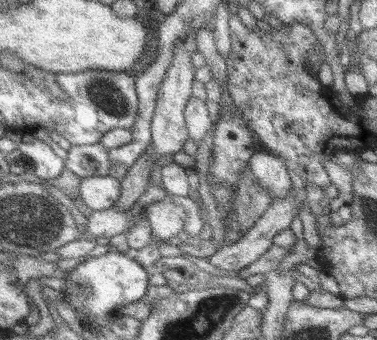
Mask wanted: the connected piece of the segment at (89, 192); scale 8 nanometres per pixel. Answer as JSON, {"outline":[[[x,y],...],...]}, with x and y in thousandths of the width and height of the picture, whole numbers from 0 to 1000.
{"outline":[[[236,518],[215,529],[212,588],[241,621],[297,612],[318,576],[318,532],[294,518]]]}

